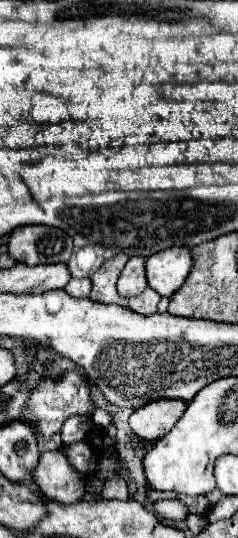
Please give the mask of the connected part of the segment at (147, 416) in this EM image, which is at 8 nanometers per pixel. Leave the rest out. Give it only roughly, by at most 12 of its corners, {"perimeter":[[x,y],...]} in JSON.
{"perimeter":[[152,401],[130,415],[130,429],[158,441],[176,425],[186,403]]}

